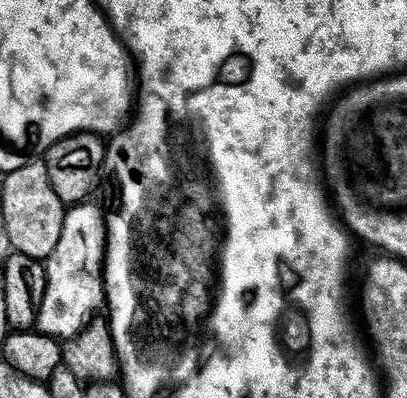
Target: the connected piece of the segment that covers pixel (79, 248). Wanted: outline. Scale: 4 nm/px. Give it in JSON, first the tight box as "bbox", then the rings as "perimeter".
{"bbox":[36,210,105,339],"perimeter":[[[73,210],[66,214],[63,233],[51,257],[45,261],[47,267],[47,281],[43,287],[42,296],[38,302],[38,316],[36,326],[47,336],[56,339],[76,338],[83,330],[87,317],[104,304],[105,289],[102,280],[91,277],[81,277],[91,251],[86,245],[87,221],[80,213]]]}

